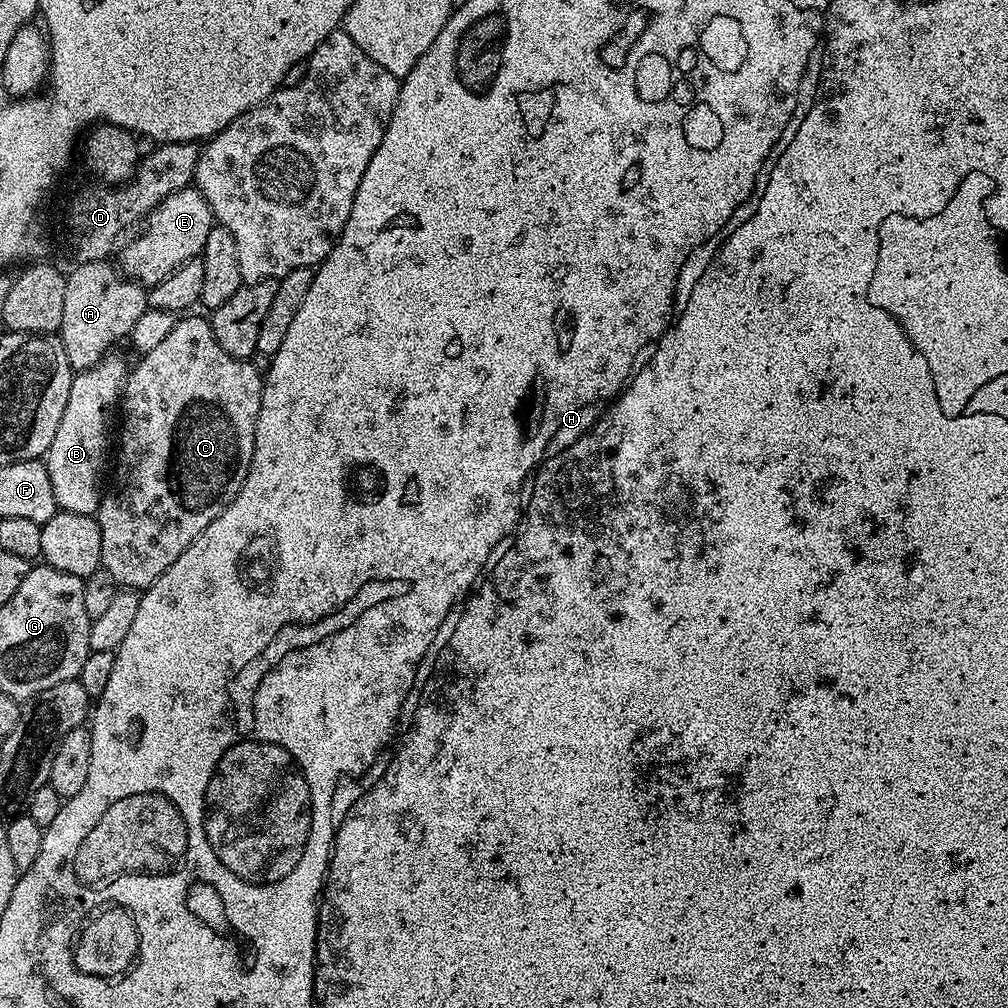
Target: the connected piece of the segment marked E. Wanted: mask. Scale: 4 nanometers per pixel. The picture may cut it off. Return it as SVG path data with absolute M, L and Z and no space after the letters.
M194 186L178 190L170 194L170 198L163 200L148 215L148 219L142 225L143 230L137 231L119 249L119 267L125 276L142 285L151 286L162 282L162 278L170 278L170 274L174 274L178 266L197 259L203 253L206 238L210 238L210 230L213 227L214 217L210 210L210 202L206 202L204 195Z

